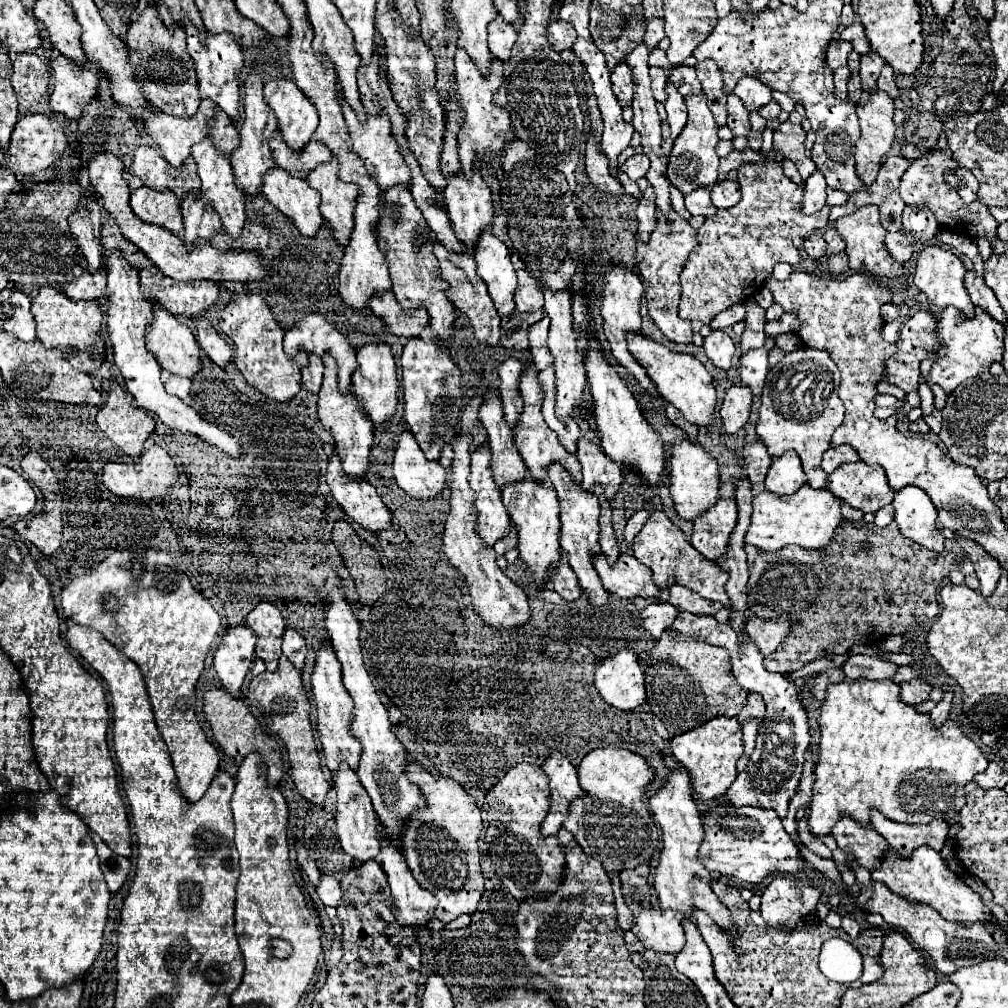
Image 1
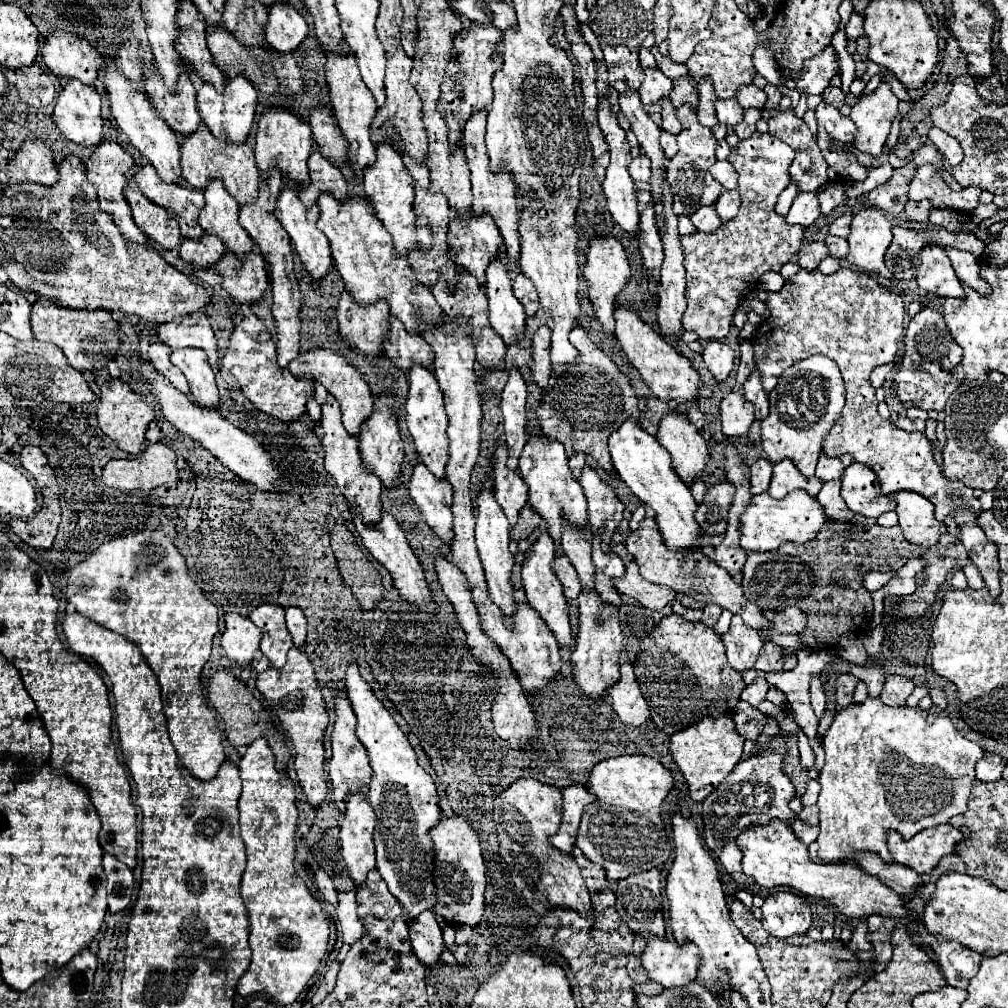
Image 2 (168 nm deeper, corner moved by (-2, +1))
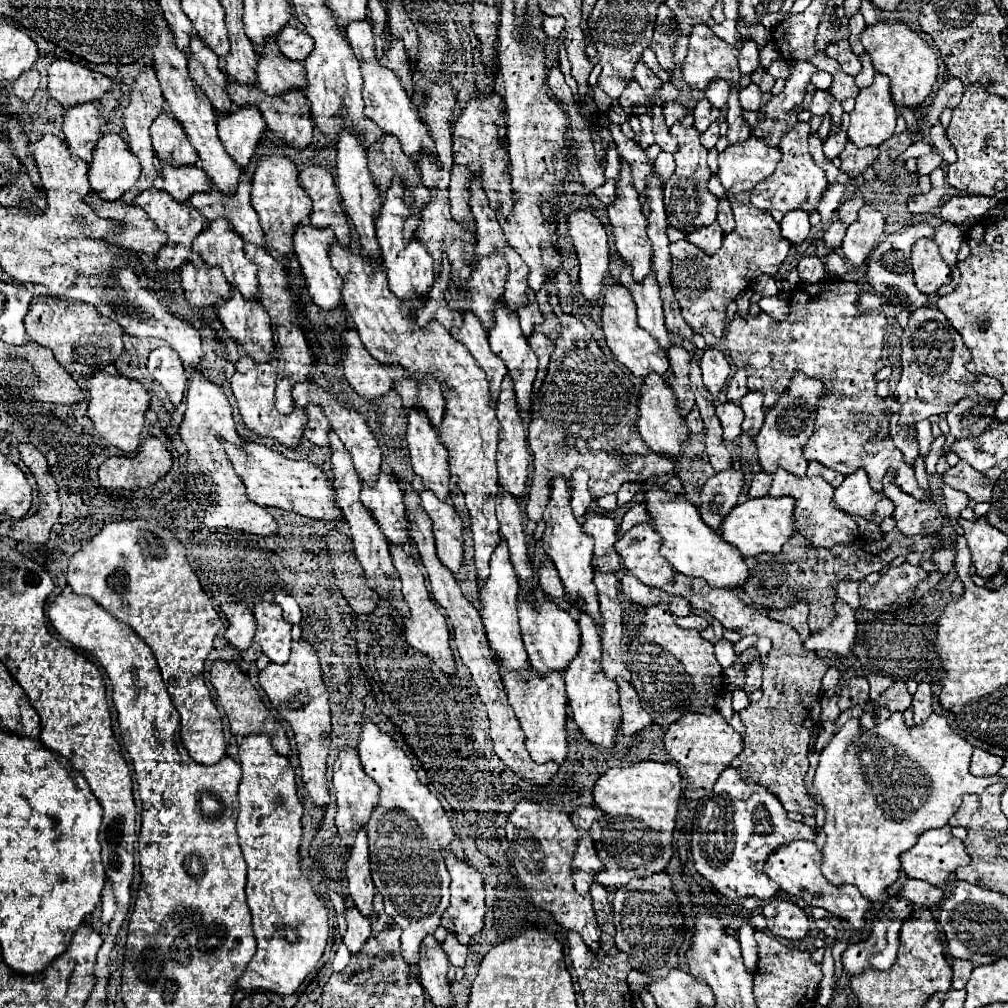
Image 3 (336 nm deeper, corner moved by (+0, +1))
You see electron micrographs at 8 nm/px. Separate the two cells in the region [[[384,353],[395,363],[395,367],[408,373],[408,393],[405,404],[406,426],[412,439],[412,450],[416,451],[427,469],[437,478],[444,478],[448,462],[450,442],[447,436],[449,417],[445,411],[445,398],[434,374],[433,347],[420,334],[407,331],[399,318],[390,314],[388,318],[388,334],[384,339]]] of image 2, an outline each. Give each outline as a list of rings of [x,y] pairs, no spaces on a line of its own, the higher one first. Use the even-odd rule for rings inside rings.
[[[390,314],[388,318],[388,334],[384,339],[384,353],[395,363],[395,367],[409,373],[414,364],[430,367],[433,363],[433,347],[420,334],[407,331],[399,318]]]
[[[414,364],[408,373],[408,393],[405,404],[406,426],[412,439],[412,450],[416,451],[427,469],[437,478],[444,478],[448,462],[448,450],[450,442],[447,436],[449,417],[445,411],[445,398],[439,387],[439,382],[434,374],[434,369]]]

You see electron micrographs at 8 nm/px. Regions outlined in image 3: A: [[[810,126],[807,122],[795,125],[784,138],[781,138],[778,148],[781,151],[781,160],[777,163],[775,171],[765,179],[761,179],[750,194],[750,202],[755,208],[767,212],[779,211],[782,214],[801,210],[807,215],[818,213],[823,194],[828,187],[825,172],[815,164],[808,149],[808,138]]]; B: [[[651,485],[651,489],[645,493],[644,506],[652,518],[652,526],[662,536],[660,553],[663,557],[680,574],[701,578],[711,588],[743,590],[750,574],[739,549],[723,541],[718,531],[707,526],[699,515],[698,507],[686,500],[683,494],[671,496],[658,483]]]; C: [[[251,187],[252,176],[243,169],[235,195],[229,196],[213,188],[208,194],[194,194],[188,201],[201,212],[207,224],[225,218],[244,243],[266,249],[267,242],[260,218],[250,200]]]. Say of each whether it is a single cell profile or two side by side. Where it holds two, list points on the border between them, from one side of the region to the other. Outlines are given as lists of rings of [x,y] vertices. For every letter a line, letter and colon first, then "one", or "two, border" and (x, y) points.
A: one
B: one
C: one

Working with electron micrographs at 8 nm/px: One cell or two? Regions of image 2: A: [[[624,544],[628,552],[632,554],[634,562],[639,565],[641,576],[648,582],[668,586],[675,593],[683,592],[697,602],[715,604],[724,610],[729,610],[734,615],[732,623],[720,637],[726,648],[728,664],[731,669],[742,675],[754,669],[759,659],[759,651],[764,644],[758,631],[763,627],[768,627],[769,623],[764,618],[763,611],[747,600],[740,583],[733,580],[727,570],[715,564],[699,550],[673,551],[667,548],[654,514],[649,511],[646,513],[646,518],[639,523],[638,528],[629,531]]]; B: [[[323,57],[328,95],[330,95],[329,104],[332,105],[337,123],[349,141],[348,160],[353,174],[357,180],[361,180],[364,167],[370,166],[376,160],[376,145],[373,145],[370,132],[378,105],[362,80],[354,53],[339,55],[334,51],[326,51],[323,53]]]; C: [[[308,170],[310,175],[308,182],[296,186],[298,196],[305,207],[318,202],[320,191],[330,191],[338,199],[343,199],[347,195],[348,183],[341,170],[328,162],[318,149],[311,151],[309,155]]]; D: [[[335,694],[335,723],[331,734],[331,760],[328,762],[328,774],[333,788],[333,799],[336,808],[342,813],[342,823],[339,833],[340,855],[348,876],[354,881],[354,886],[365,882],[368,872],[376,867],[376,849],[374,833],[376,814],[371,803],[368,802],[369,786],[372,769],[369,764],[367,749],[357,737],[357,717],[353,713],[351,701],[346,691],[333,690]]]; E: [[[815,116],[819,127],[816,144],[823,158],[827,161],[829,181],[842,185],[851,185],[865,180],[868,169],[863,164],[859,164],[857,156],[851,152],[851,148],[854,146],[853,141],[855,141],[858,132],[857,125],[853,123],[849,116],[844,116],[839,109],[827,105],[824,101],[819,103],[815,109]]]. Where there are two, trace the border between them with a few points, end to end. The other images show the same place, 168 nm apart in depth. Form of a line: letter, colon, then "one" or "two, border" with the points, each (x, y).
A: two, border (734, 615), (737, 614), (748, 625), (758, 630)
B: one
C: one
D: two, border (365, 795), (357, 791), (353, 793), (345, 801), (342, 813)
E: one

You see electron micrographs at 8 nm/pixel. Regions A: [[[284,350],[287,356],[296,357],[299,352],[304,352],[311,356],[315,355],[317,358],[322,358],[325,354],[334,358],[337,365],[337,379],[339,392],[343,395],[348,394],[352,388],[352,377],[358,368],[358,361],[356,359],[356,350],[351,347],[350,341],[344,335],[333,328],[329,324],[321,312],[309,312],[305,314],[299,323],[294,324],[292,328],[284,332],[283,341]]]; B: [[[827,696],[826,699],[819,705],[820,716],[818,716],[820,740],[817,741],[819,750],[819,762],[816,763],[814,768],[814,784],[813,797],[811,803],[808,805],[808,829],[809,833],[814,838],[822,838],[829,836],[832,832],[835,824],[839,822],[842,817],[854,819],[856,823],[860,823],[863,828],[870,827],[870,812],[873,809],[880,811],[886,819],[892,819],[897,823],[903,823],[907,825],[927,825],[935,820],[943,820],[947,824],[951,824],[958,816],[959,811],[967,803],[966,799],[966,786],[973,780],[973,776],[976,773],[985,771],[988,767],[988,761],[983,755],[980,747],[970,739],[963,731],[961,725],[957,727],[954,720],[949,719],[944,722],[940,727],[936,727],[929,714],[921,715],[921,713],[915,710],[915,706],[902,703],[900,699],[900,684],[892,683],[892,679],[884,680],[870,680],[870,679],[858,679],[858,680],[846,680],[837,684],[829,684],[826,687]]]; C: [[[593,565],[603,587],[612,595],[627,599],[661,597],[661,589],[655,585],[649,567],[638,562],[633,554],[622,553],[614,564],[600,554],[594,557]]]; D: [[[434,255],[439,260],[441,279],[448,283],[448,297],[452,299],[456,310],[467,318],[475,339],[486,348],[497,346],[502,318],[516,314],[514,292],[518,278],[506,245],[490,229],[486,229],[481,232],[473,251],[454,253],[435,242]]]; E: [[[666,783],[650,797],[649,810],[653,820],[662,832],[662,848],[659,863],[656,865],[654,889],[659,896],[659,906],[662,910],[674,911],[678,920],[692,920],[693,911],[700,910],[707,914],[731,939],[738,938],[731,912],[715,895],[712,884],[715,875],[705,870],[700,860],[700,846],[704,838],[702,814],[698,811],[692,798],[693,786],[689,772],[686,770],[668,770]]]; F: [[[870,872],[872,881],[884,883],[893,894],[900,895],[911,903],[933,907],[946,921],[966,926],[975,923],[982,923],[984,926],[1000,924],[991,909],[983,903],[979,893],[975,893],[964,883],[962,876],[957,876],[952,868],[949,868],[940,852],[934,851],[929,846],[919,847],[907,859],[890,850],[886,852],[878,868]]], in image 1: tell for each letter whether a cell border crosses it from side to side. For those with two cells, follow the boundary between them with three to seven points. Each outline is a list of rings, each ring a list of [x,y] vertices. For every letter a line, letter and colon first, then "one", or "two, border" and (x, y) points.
A: one
B: one
C: one
D: two, border (472, 251), (471, 254), (476, 272), (484, 282), (496, 313), (501, 318)
E: one
F: one

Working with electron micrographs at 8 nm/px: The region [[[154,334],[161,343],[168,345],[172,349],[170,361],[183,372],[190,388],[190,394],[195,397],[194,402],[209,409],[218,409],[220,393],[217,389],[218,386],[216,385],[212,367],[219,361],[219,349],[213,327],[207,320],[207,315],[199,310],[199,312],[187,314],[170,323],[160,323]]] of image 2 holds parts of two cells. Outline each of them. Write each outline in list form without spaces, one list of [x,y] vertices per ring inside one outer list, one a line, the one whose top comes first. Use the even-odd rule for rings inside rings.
[[[201,310],[177,318],[170,323],[160,323],[154,334],[161,343],[168,345],[171,349],[185,347],[203,349],[207,353],[211,367],[219,361],[219,349],[213,327],[207,320],[207,315]]]
[[[176,348],[172,349],[170,358],[171,363],[183,372],[190,394],[195,397],[194,402],[209,409],[218,409],[220,393],[207,353],[200,348]]]

